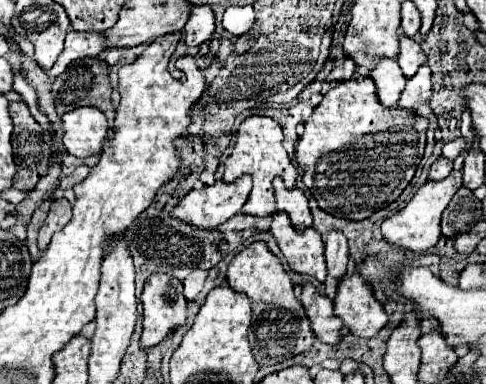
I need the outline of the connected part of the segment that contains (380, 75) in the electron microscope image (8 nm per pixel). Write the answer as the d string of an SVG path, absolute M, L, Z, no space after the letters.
M382 57L378 61L378 65L370 71L370 77L376 83L380 101L386 107L398 107L398 97L404 89L404 81L406 81L398 61L390 59L390 57Z

